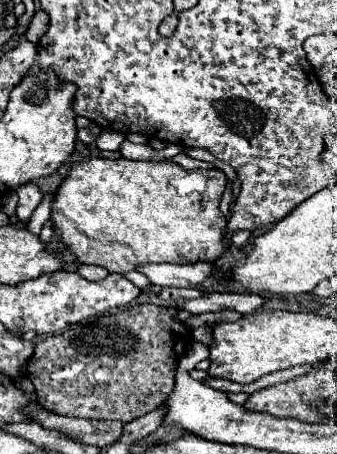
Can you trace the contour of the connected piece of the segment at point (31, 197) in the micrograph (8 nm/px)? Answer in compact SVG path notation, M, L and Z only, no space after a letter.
M27 182L23 186L19 186L17 190L17 196L19 196L19 206L17 206L17 218L19 220L29 220L33 210L37 208L37 204L41 202L43 194L39 190L39 186L35 186L33 182Z

